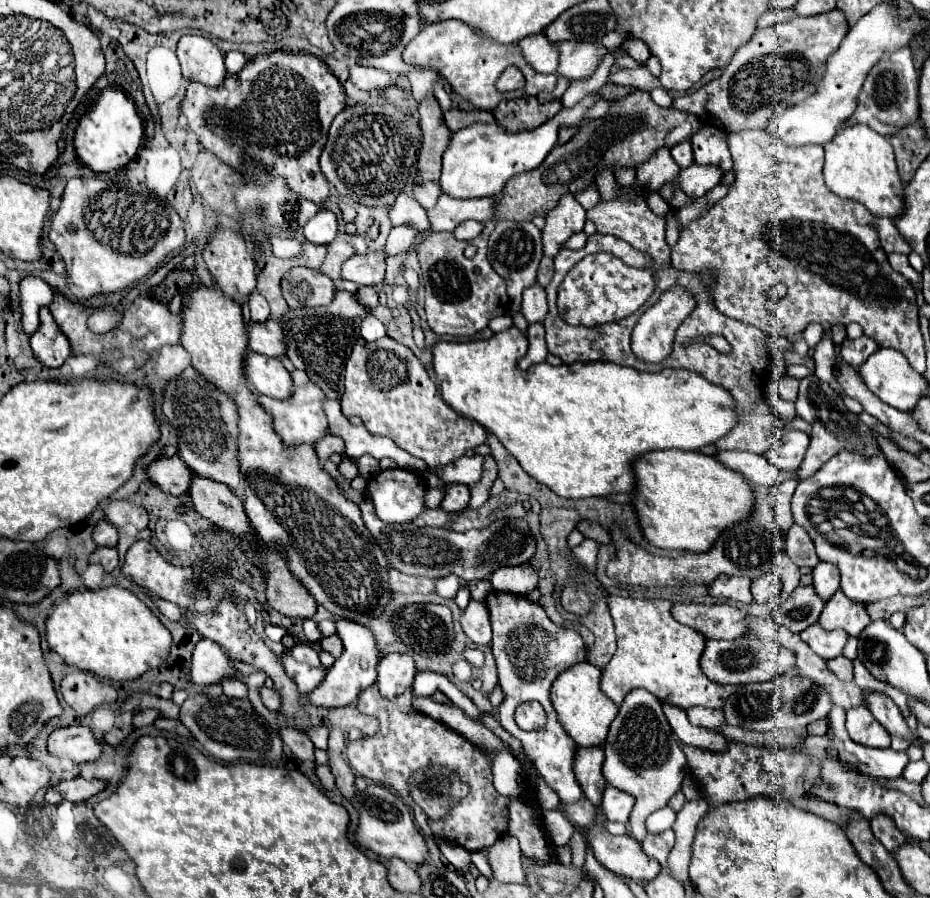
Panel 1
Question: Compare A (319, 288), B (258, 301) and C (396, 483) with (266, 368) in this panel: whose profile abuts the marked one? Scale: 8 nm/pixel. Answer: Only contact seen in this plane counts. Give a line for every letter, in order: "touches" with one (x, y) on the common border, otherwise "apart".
A: apart
B: apart
C: apart

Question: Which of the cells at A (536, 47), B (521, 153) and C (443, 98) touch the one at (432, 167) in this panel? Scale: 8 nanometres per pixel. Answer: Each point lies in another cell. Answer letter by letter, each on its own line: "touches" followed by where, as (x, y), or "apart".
A: apart
B: touches (442, 155)
C: touches (438, 103)

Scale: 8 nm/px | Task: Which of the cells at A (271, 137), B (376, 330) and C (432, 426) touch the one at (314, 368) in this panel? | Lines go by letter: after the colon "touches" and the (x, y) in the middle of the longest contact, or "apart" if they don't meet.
A: apart
B: touches (360, 324)
C: touches (344, 366)

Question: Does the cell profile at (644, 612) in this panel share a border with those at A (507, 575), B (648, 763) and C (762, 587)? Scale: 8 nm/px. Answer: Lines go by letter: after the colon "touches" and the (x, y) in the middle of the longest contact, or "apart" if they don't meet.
A: apart
B: touches (643, 689)
C: apart

